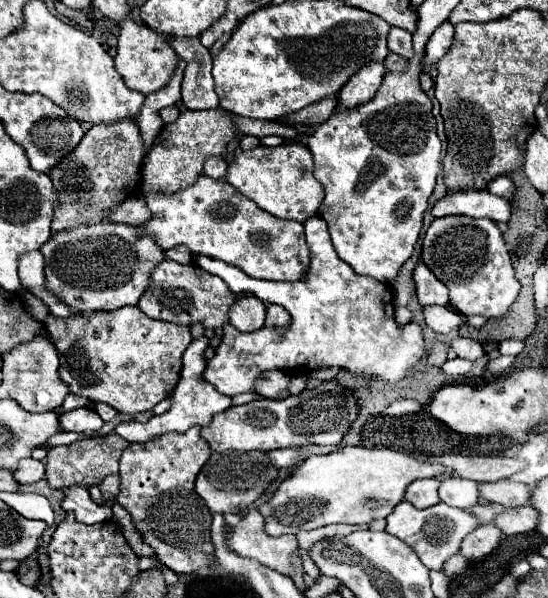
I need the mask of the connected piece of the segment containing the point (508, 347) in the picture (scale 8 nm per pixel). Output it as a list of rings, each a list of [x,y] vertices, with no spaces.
[[[505,339],[499,343],[499,353],[501,355],[519,355],[523,351],[523,341],[519,339]]]

